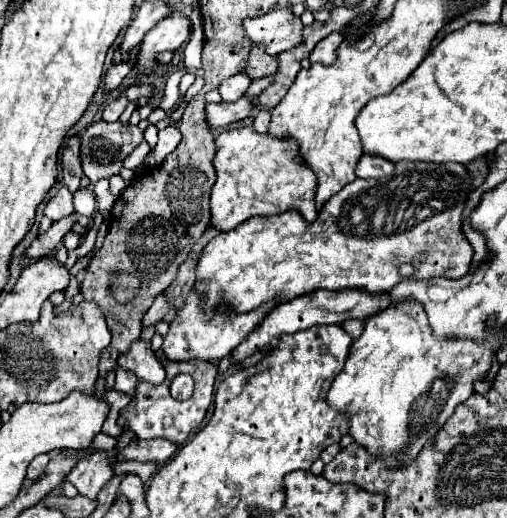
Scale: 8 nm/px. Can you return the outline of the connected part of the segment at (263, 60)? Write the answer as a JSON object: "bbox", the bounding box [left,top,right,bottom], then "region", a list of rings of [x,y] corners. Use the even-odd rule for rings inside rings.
{"bbox":[246,44,278,80],"region":[[[254,44],[250,50],[250,58],[248,58],[248,66],[246,66],[246,74],[256,80],[268,74],[274,74],[278,70],[278,60],[276,56],[270,56],[264,48],[264,44]]]}

